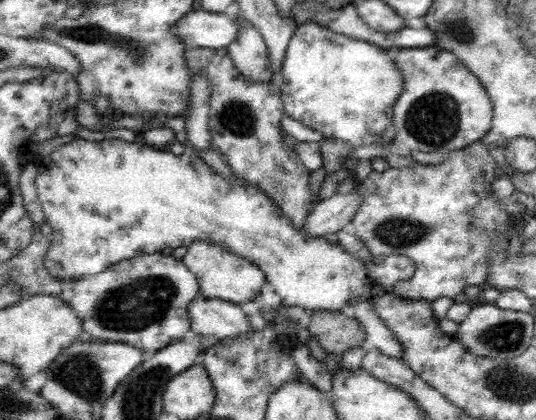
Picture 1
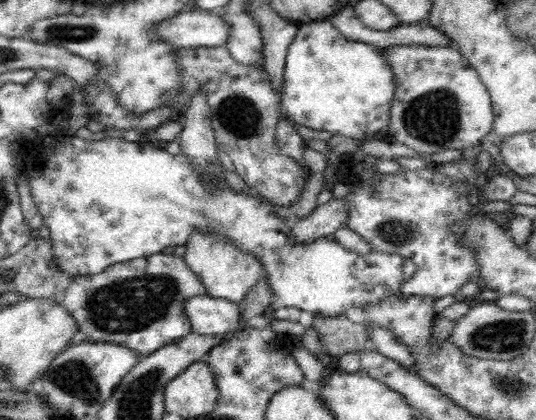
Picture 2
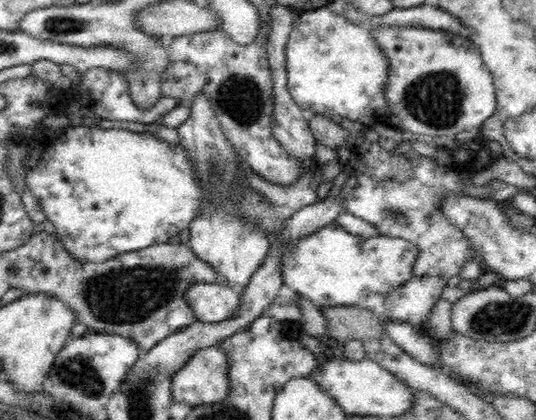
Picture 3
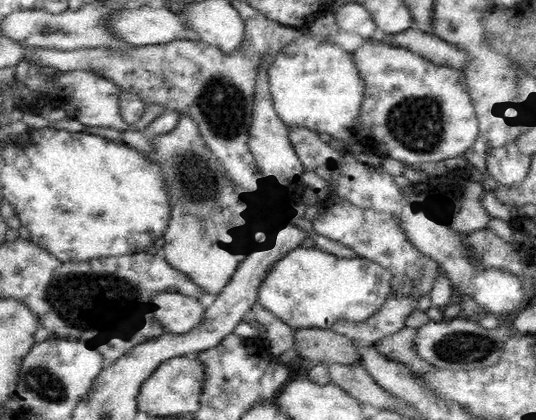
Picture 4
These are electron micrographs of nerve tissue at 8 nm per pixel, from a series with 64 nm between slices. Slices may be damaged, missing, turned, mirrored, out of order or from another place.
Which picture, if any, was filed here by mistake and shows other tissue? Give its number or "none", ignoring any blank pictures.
none

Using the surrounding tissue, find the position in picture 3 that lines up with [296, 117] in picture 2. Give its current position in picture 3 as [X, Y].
[298, 104]

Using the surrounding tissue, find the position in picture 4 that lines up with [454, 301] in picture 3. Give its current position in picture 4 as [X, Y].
[424, 328]

